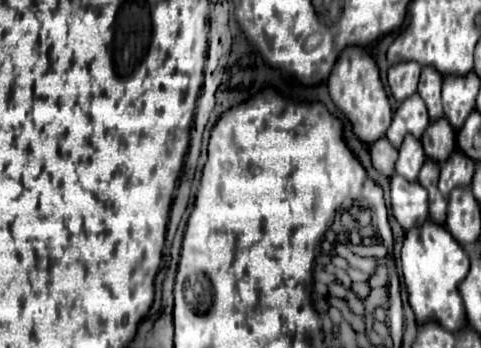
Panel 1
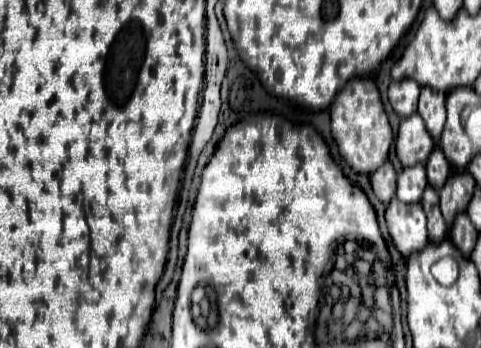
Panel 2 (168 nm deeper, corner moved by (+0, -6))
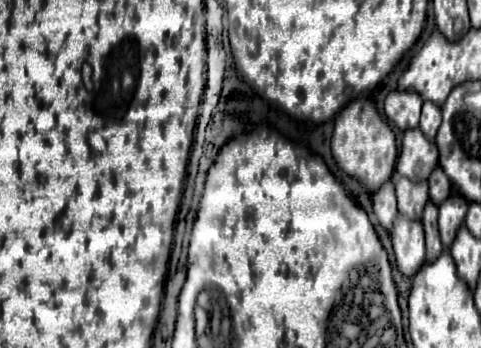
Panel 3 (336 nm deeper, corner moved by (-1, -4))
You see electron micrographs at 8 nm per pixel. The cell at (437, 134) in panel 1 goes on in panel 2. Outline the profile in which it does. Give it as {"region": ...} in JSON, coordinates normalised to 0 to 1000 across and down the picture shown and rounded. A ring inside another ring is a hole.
{"region":[[[902,420],[886,466],[886,494],[890,494],[890,529],[902,534],[906,546],[919,540],[919,523],[927,523],[927,511],[936,506],[936,466],[927,460],[915,420]]]}

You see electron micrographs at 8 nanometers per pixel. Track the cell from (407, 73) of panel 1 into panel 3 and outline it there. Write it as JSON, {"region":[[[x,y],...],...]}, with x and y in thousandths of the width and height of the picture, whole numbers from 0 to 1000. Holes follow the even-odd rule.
{"region":[[[809,264],[800,282],[800,333],[830,368],[830,374],[854,374],[867,368],[871,333],[875,333],[875,299],[871,276],[854,276],[854,264]]]}

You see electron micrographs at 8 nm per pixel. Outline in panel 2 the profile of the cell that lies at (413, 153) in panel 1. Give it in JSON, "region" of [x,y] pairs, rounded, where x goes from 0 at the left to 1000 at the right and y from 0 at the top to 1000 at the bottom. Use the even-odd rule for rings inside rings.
{"region":[[[861,471],[861,477],[848,477],[832,494],[823,563],[844,586],[861,586],[861,580],[873,580],[877,546],[886,534],[890,534],[890,517],[886,517],[881,471]]]}

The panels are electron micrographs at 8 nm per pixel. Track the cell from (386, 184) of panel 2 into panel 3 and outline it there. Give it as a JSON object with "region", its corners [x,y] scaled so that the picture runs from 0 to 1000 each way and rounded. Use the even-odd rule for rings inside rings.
{"region":[[[813,523],[796,529],[796,540],[788,540],[788,552],[780,552],[775,563],[775,609],[788,632],[788,644],[813,667],[821,626],[830,621],[825,609],[825,580],[821,580],[821,540]]]}

